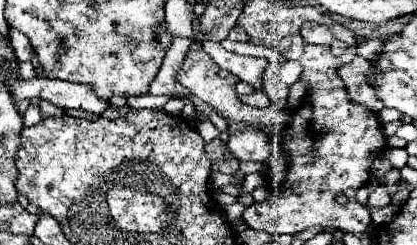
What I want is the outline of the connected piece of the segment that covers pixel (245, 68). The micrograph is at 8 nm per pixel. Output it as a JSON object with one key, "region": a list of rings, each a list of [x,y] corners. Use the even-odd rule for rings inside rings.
{"region":[[[202,42],[204,52],[224,70],[236,74],[240,80],[246,80],[252,84],[256,90],[262,90],[262,70],[268,60],[264,58],[248,58],[248,56],[238,56],[228,50],[224,50],[216,42]]]}

